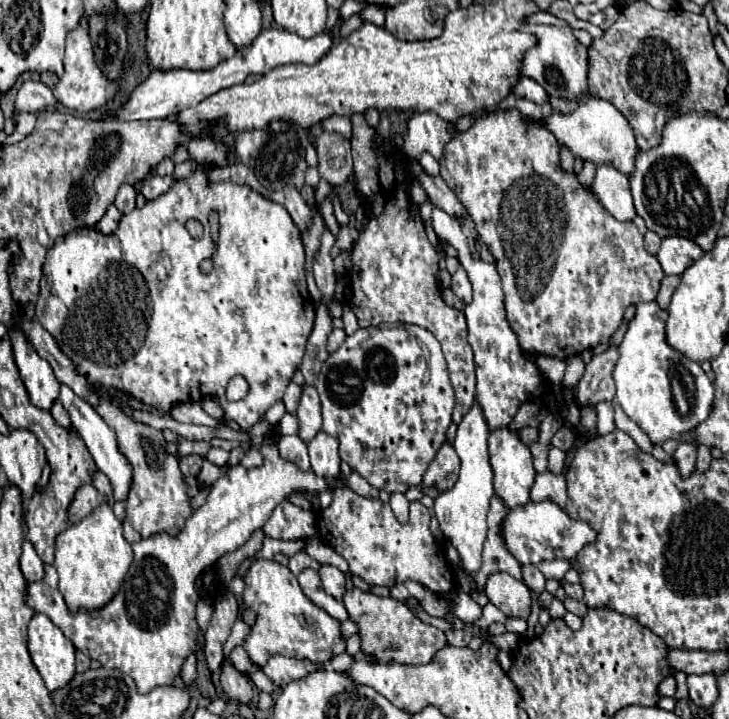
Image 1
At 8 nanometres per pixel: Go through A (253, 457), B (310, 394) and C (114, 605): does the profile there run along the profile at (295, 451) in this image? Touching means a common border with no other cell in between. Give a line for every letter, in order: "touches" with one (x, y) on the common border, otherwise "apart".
A: apart
B: touches (302, 438)
C: touches (290, 461)

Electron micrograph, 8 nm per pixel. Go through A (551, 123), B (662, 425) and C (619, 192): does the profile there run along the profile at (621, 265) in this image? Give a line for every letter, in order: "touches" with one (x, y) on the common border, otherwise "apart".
A: touches (544, 128)
B: touches (645, 301)
C: touches (604, 208)

